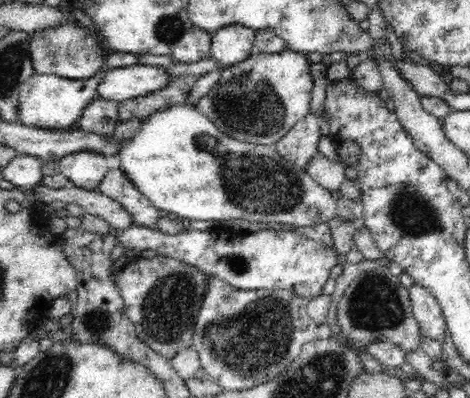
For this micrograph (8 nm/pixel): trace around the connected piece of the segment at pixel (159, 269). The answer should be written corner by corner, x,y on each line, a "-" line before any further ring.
160,253
152,259
132,260
116,276
124,299
125,315
133,322
137,337
148,348
171,359
180,348
191,346
208,273

